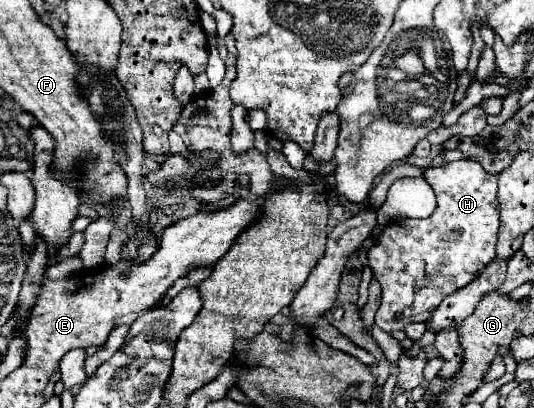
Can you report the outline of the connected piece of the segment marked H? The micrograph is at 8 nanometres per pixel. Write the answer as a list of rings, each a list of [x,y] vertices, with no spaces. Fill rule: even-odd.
[[[466,159],[428,169],[426,181],[436,193],[436,209],[428,219],[402,219],[386,225],[368,251],[368,267],[380,283],[382,299],[376,311],[376,325],[390,331],[404,331],[410,323],[420,323],[442,303],[442,299],[474,281],[478,273],[496,257],[500,209],[496,201],[498,177]]]

